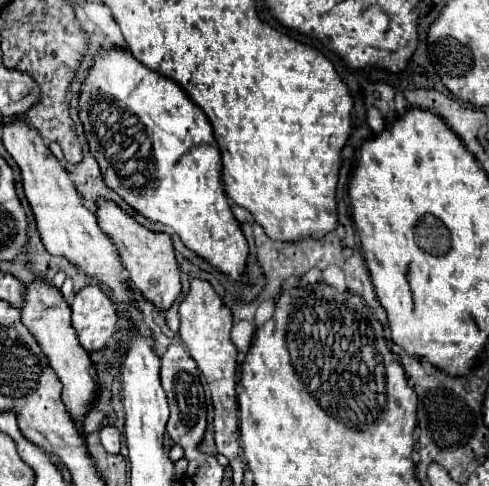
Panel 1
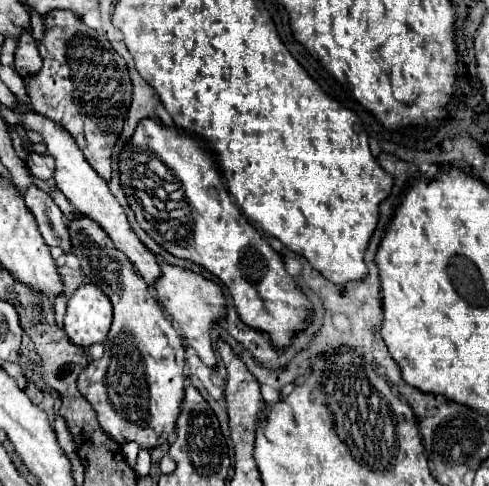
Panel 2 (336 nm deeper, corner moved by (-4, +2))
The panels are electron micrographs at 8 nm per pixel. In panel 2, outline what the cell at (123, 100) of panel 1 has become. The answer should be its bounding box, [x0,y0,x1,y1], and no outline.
[120,119,312,351]

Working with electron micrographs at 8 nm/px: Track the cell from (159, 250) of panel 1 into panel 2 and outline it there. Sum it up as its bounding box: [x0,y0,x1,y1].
[154,261,226,367]

